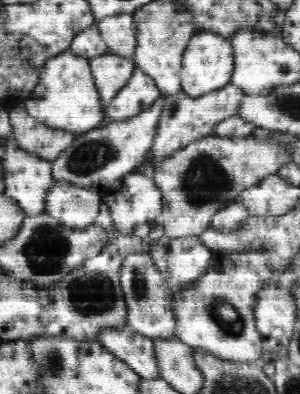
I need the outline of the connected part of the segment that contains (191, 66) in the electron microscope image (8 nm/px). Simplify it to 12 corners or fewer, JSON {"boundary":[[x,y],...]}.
{"boundary":[[196,31],[182,57],[182,91],[192,97],[231,83],[230,39]]}

